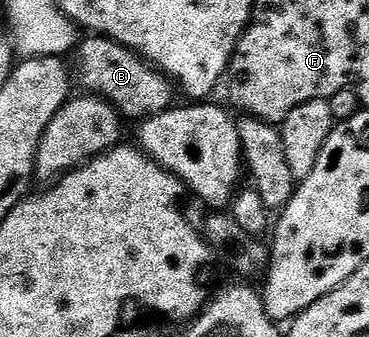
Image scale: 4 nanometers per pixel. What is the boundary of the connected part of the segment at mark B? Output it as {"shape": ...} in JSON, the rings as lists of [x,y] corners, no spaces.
{"shape":[[[89,36],[78,41],[75,47],[77,59],[71,62],[75,78],[81,81],[81,90],[96,94],[116,108],[122,119],[154,118],[174,105],[175,87],[160,70],[146,62],[141,55],[126,46],[120,46],[111,38]]]}

